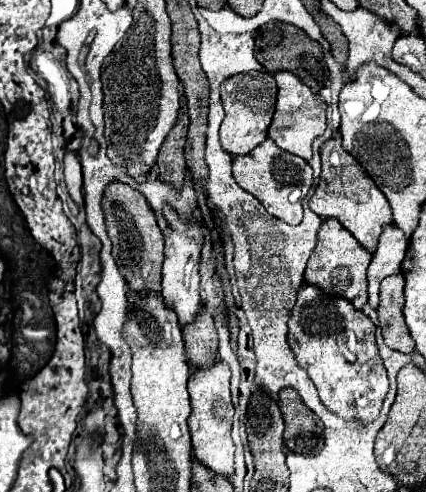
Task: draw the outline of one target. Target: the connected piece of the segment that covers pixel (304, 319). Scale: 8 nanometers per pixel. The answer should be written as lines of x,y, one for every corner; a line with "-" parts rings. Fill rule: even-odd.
302,283
298,291
296,305
292,309
292,315
288,319
288,345
294,351
300,367
308,371
308,377
314,381
320,401
336,415
344,419
362,419
362,421
374,421
382,409
382,401
388,393
388,377
386,369
382,365
382,359
378,355
378,347
374,341
374,323
348,299
338,299
336,295
328,295
326,291
320,291
318,287
312,287
310,283
-
344,349
354,353
356,361
348,363
344,359

